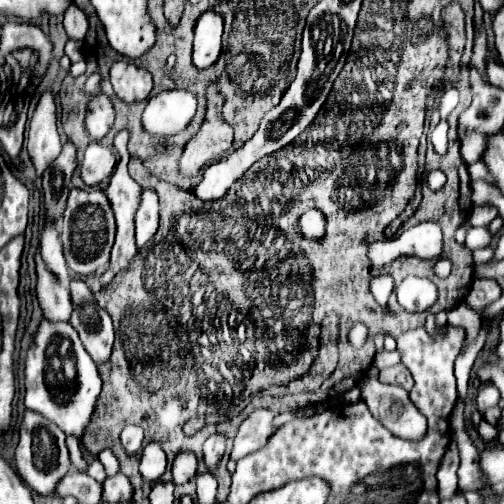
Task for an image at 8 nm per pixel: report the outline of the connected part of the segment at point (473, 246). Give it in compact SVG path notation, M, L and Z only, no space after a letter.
M464 224L466 230L468 230L468 236L466 236L466 246L470 250L478 250L478 248L486 248L490 246L492 242L492 234L488 232L488 228L474 228L470 224Z

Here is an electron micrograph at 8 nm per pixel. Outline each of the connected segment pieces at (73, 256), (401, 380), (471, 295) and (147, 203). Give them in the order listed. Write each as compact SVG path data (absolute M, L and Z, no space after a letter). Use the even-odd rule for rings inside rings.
M72 188L68 196L66 212L62 216L62 230L60 230L60 236L64 236L62 246L64 246L64 258L68 268L78 276L86 276L108 266L114 234L116 234L116 222L104 192L102 190L86 192L86 190Z
M396 364L396 366L390 366L390 368L380 370L378 380L380 380L380 382L386 382L386 384L400 384L400 386L402 386L404 390L408 390L408 392L410 392L410 388L414 386L412 374L410 374L410 370L408 370L404 364Z
M474 280L470 292L466 294L466 304L470 310L482 314L482 310L496 302L502 296L502 288L498 284L490 284L490 280Z
M144 190L144 200L140 202L140 212L136 212L136 246L142 248L158 228L158 196L156 192Z

